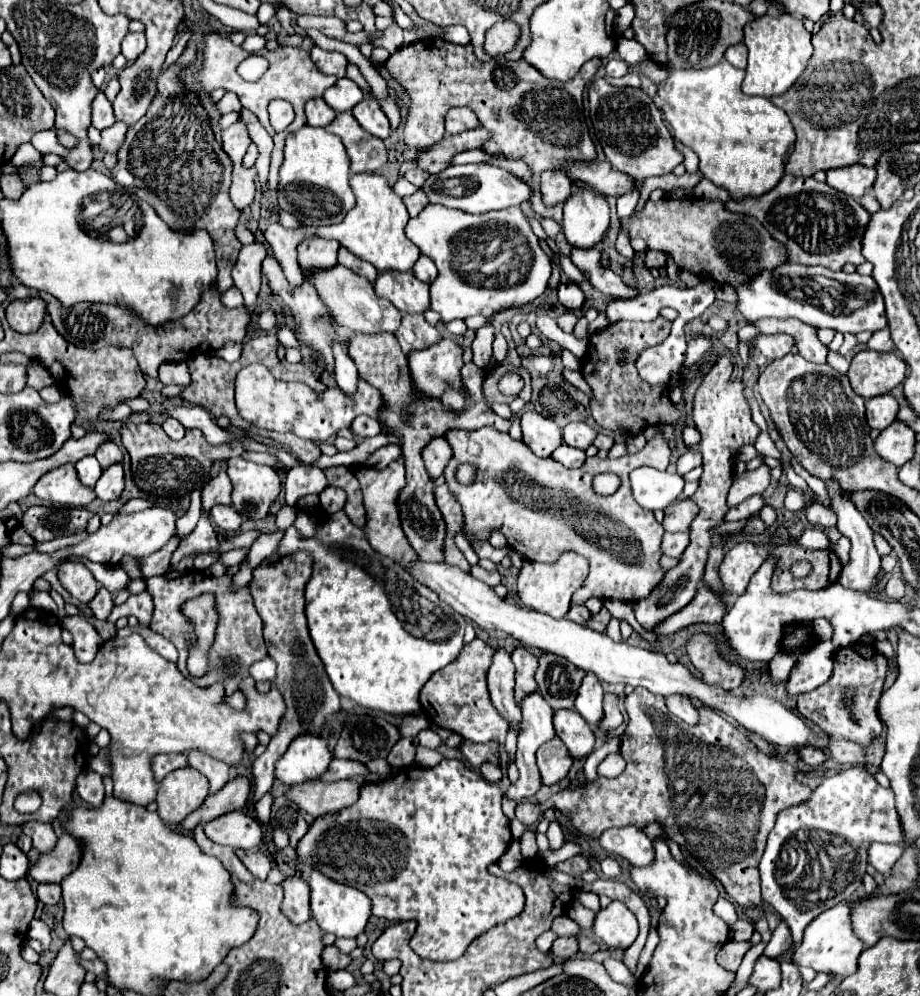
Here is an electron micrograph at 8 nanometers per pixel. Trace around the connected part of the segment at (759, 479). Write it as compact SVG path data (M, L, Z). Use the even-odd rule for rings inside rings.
M762 465L756 471L746 471L740 476L735 476L733 484L729 490L727 503L729 507L734 507L748 499L750 495L764 493L766 487L770 485L770 467Z

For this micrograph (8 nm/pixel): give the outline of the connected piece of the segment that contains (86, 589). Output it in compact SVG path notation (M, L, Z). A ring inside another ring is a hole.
M66 561L66 563L58 565L58 579L60 579L62 587L84 605L88 605L98 591L94 575L82 563Z

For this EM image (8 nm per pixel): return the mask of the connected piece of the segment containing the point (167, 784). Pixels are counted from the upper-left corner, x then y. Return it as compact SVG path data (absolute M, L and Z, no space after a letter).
M182 767L168 773L158 787L158 815L166 823L178 825L188 813L198 809L208 797L210 783L194 767Z

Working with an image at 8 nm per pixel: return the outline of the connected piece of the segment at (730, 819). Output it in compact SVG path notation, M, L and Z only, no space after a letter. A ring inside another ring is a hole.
M642 687L634 689L624 699L624 707L628 711L630 721L626 725L626 731L620 735L620 751L626 759L626 769L622 775L614 779L598 777L594 783L582 785L574 791L564 789L552 795L546 807L554 807L566 813L572 825L588 837L600 837L606 829L624 825L644 829L648 823L648 815L652 815L650 821L664 821L666 835L680 847L686 847L686 851L724 885L728 897L734 903L742 907L760 905L762 899L758 863L766 847L766 837L774 827L774 817L786 807L794 807L808 801L812 789L796 779L792 765L766 757L746 735L742 735L714 709L702 707L700 721L696 725L686 725L684 721L670 717L664 709L654 707L654 703L664 703L664 697L658 697ZM672 783L690 783L692 787L676 791Z

